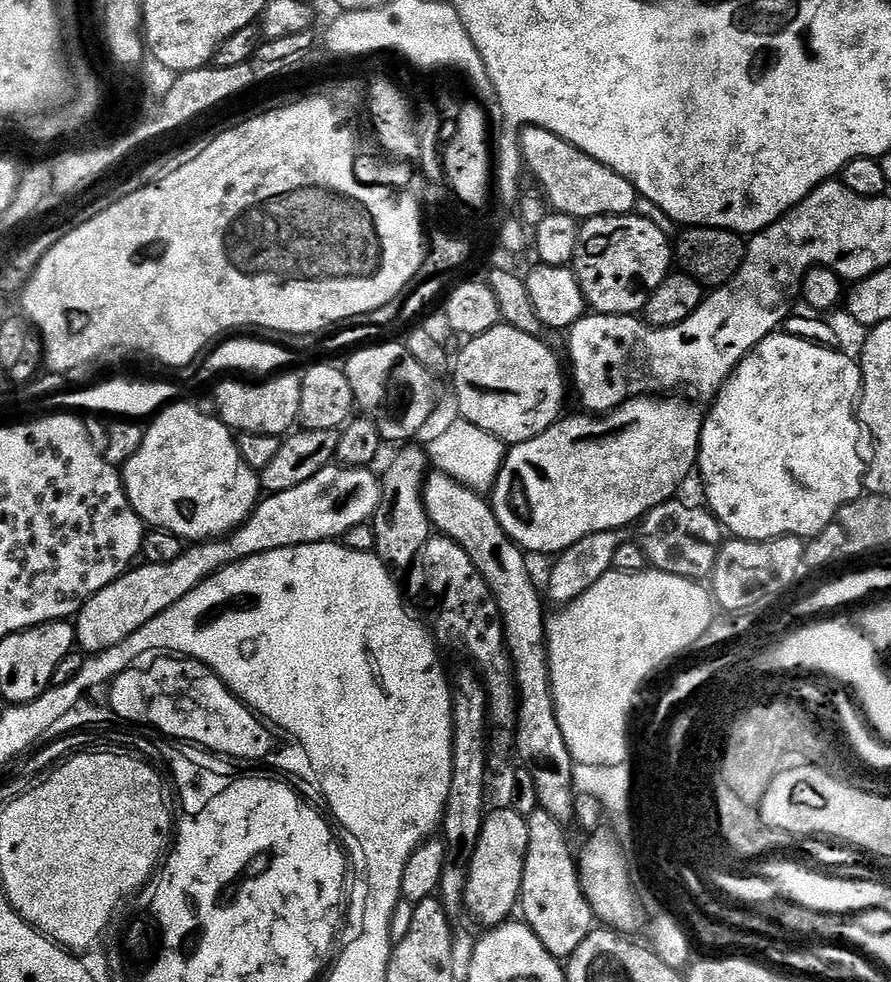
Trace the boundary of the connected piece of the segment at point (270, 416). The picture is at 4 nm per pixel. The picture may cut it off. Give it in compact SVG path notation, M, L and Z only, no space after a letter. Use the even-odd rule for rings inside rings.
M284 370L273 375L265 384L243 384L240 378L224 378L219 381L214 399L220 421L233 433L250 432L252 434L274 434L283 437L297 427L300 418L301 373Z

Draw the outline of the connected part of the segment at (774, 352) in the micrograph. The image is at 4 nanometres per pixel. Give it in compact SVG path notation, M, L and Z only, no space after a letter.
M777 330L772 335L767 336L762 342L758 342L758 346L754 346L754 350L750 350L742 358L742 362L736 368L736 371L731 372L728 376L728 381L720 388L720 393L711 401L710 407L712 409L706 412L704 416L704 428L700 432L700 455L698 457L698 476L700 472L700 480L704 483L704 496L707 507L710 509L713 516L720 521L725 529L728 528L733 537L738 540L777 540L779 536L799 536L801 538L811 538L817 536L822 530L826 530L826 526L830 526L840 515L840 509L844 505L860 499L862 493L865 491L864 487L864 473L866 471L866 460L860 457L860 432L862 436L862 425L858 419L858 401L860 399L860 389L862 381L860 379L860 365L855 359L852 360L848 356L843 356L840 350L836 348L823 348L817 344L811 344L808 340L803 340L797 336L790 336L783 330Z

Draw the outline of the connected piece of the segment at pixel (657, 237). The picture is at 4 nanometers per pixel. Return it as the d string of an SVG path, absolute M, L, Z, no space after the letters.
M629 214L627 216L595 216L581 223L578 234L576 257L571 262L584 303L593 313L602 316L631 316L640 314L648 307L648 300L662 286L662 282L674 268L674 248L669 233L658 230L654 222Z

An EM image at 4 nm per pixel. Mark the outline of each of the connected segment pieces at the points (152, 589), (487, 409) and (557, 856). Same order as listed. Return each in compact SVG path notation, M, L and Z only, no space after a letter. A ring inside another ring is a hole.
M371 467L323 468L314 478L290 490L265 495L252 509L251 516L239 528L227 533L226 538L193 543L170 561L144 562L141 568L129 568L80 608L74 620L77 645L88 654L110 650L228 564L270 550L332 542L343 538L354 526L369 523L376 515L382 491L381 477L372 471Z
M503 322L481 336L471 337L456 360L459 415L494 434L508 446L538 438L538 434L561 419L565 411L566 376L560 373L555 354L542 341L540 336L514 330Z
M537 810L530 813L526 818L528 822L528 853L524 855L522 861L522 867L524 867L524 877L520 880L520 904L518 900L518 908L524 911L524 916L522 916L523 923L528 925L528 929L533 932L538 938L538 942L542 942L542 946L546 946L546 950L550 950L550 954L557 958L567 958L574 954L574 950L578 950L578 946L582 946L582 942L586 937L592 933L594 930L594 917L592 914L592 907L588 904L588 899L584 896L584 891L580 885L580 874L578 871L578 860L574 855L574 850L572 854L572 848L568 845L568 836L564 833L564 828L559 824L558 821L552 817L553 813L548 810Z

